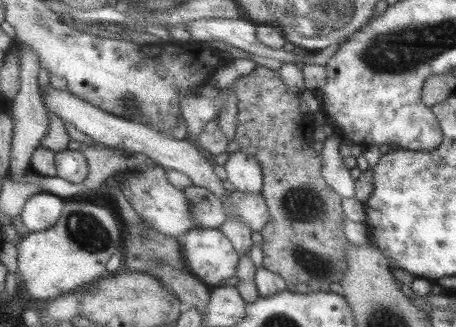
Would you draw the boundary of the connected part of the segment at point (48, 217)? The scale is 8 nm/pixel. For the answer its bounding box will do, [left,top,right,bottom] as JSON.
[17,191,64,232]

